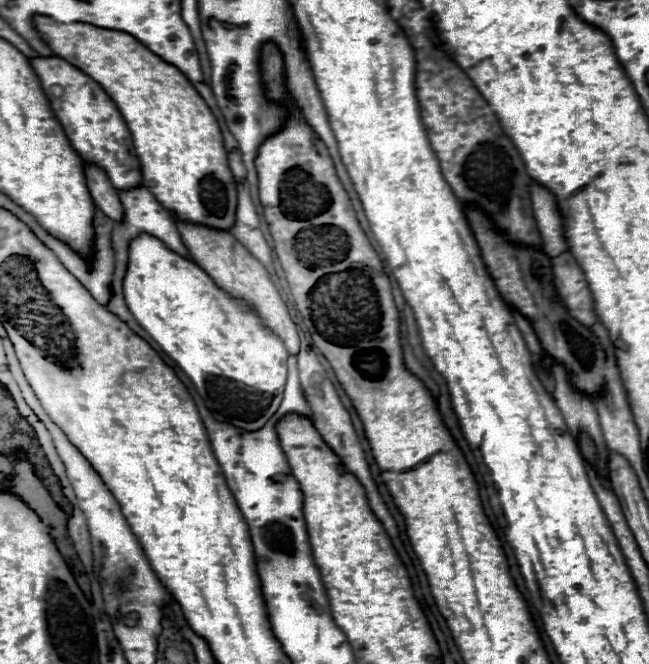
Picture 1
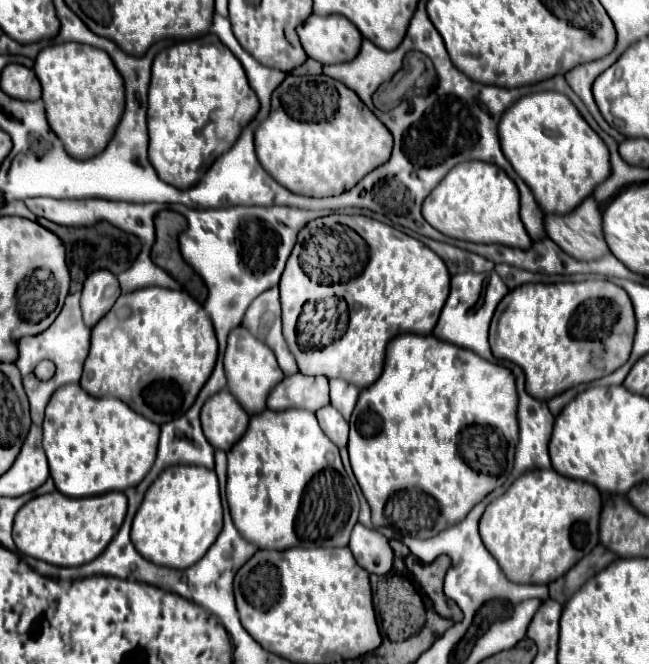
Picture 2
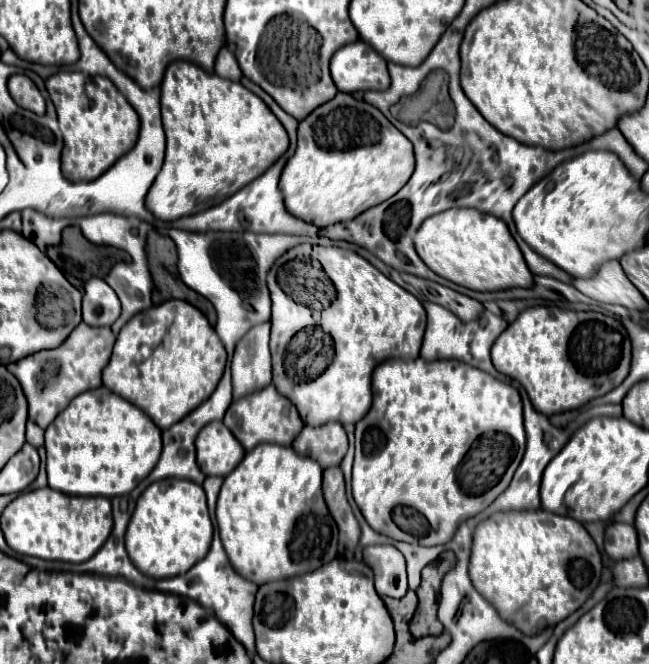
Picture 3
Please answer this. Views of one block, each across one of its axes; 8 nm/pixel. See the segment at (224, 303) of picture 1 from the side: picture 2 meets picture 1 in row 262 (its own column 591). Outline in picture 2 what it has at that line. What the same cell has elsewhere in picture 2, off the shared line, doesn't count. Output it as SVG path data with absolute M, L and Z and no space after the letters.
M540 92L520 98L504 112L498 130L504 156L528 184L544 214L572 212L612 172L606 144L564 94Z

